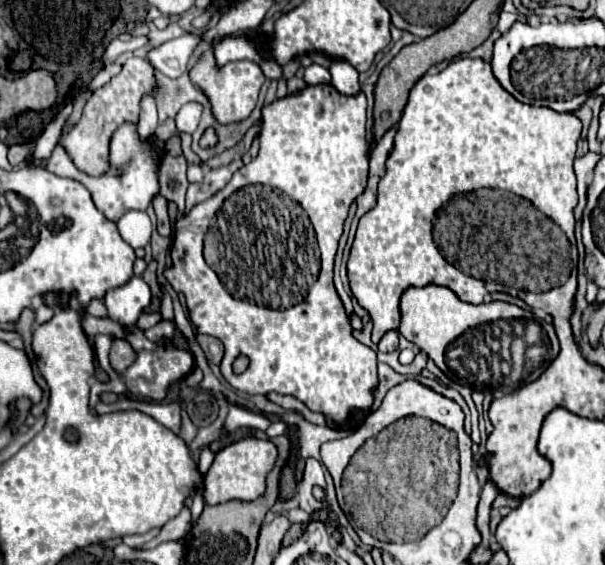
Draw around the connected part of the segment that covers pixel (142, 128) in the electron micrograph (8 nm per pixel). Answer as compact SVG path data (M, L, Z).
M145 97L141 103L141 119L137 125L137 135L139 139L147 139L155 133L157 127L157 107L153 97Z

